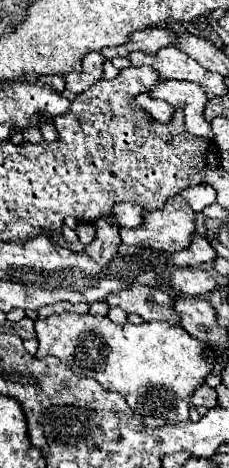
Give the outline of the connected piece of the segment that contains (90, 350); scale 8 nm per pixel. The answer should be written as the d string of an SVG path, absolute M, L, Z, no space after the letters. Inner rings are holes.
M62 314L36 320L36 332L36 358L56 356L72 366L78 352L84 352L84 376L94 378L110 392L122 394L134 412L164 416L168 422L188 420L190 396L212 372L212 362L202 356L204 344L168 322L116 326L108 316Z

